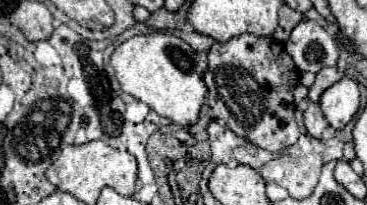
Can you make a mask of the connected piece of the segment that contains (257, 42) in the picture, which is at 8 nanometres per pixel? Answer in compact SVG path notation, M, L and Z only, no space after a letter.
M242 34L224 44L214 42L208 50L208 72L204 74L204 84L208 88L206 98L214 118L238 136L268 152L280 152L298 140L300 132L294 120L292 96L292 90L298 84L298 70L290 56L286 56L284 46L276 40Z

